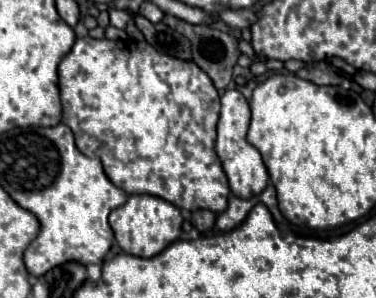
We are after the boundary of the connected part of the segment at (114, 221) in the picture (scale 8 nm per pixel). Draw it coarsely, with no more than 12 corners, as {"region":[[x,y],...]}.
{"region":[[131,195],[109,225],[119,247],[153,257],[177,241],[181,211]]}

